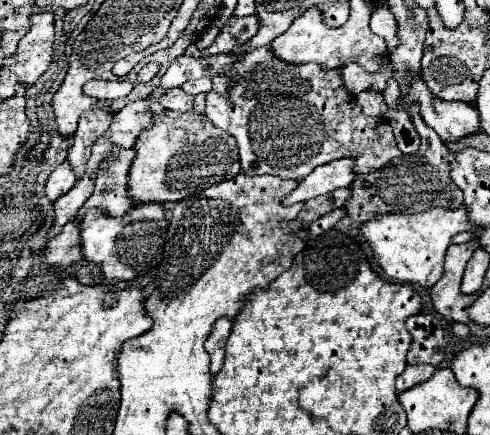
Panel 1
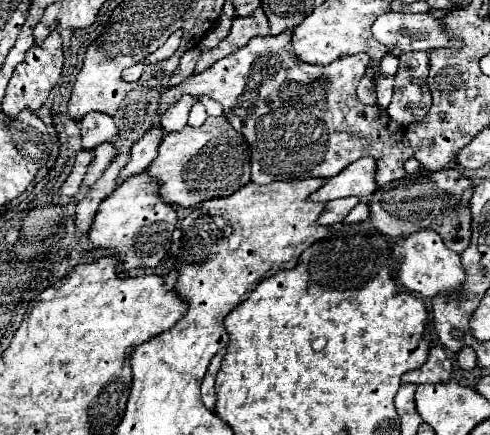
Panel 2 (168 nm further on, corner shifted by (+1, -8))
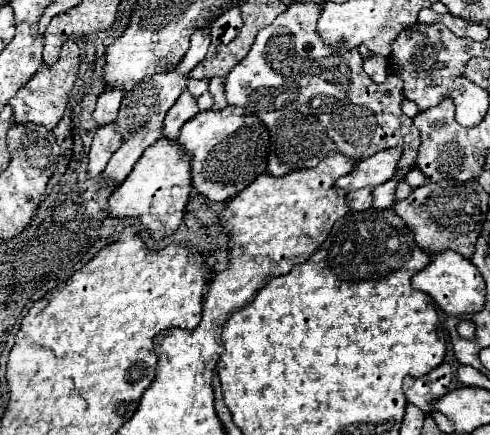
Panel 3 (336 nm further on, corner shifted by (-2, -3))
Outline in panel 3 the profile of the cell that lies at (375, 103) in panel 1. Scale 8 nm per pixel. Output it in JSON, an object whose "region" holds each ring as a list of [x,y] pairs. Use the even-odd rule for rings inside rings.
{"region":[[[376,55],[374,59],[366,59],[366,61],[364,61],[364,71],[368,73],[368,77],[370,77],[374,83],[384,83],[386,77],[390,75],[390,63],[388,63],[386,57]]]}

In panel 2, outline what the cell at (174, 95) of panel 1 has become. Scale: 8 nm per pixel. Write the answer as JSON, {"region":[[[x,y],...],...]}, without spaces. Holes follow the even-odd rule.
{"region":[[[201,102],[193,104],[191,114],[189,114],[189,126],[199,126],[199,124],[205,122],[205,118],[207,118],[207,114],[205,114],[205,106],[203,106]]]}

